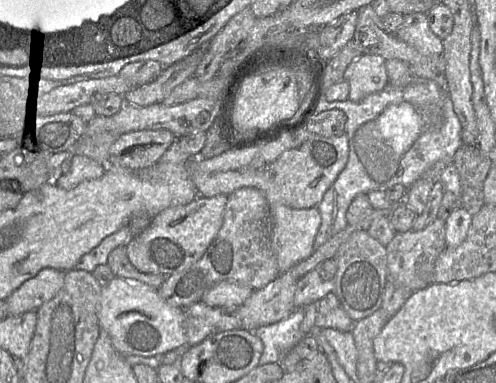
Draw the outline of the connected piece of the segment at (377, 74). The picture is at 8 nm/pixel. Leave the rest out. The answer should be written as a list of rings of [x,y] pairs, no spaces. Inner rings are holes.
[[[363,54],[347,66],[344,80],[349,84],[349,100],[360,102],[388,85],[385,62],[379,55]]]

